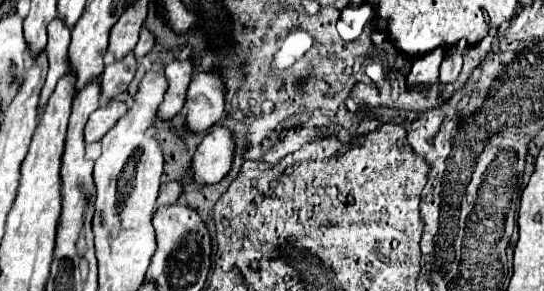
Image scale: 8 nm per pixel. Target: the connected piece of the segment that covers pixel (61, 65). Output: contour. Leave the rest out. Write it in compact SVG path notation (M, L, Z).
M56 17L48 25L46 53L48 53L50 69L48 69L48 77L46 77L46 83L42 87L42 95L40 95L40 113L44 111L44 105L46 105L48 97L52 95L58 79L68 69L68 45L70 45L70 29L64 25L64 19Z

